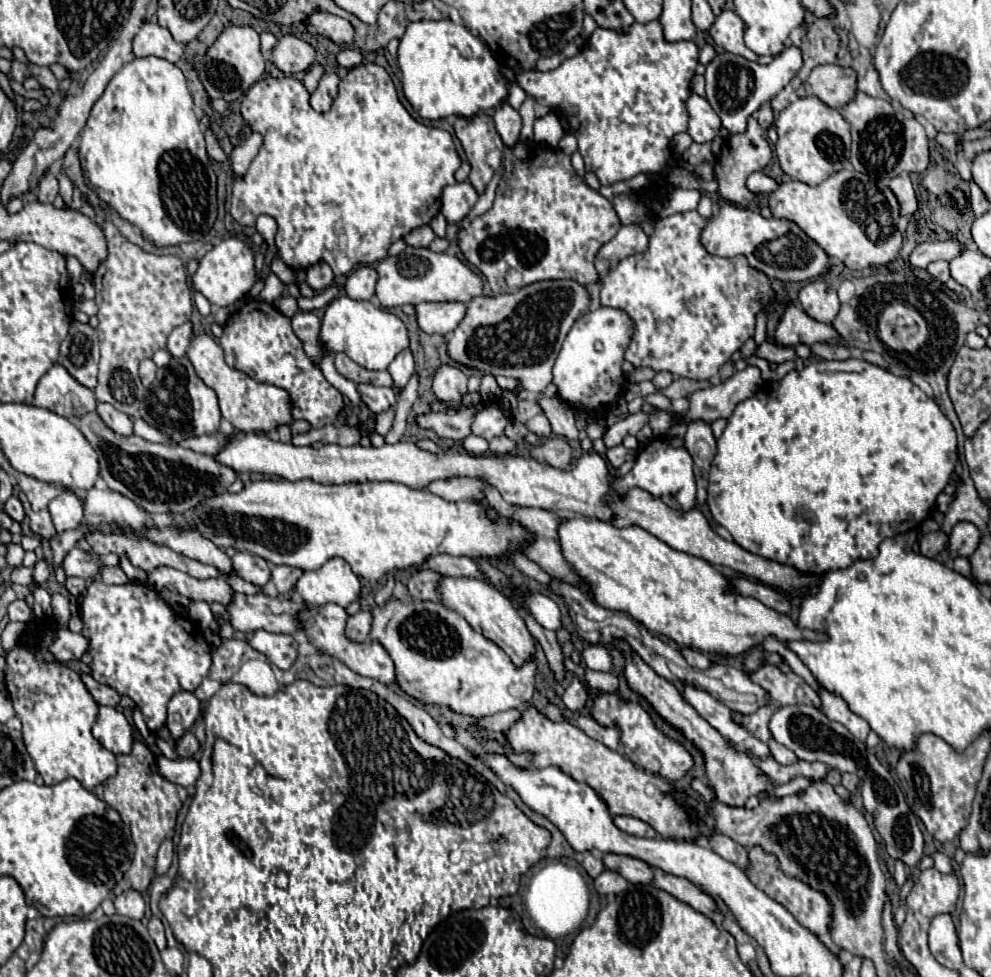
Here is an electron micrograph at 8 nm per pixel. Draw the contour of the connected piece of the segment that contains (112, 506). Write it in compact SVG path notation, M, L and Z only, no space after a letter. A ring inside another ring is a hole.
M89 489L85 493L85 523L101 523L101 521L115 521L119 525L141 529L141 527L153 527L149 513L145 513L141 507L137 507L131 499L115 493L115 491L99 491Z

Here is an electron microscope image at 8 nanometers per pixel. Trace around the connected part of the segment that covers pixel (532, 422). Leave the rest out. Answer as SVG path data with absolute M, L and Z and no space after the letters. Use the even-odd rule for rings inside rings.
M535 415L535 417L531 417L525 425L527 425L527 429L533 431L535 435L541 435L541 437L549 437L549 435L551 435L551 425L549 425L549 421L547 421L545 415Z

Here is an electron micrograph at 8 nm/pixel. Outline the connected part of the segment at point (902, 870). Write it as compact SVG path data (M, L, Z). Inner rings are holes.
M895 861L895 873L893 873L893 879L895 879L897 887L903 887L905 881L907 881L909 877L911 877L911 869L909 869L905 863Z

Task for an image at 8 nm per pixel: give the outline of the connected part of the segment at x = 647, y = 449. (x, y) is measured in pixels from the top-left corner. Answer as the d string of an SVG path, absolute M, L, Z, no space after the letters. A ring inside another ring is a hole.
M665 437L649 441L639 451L635 467L625 477L617 477L611 485L611 491L621 495L621 493L625 493L627 489L633 489L633 487L641 487L641 489L649 491L653 497L663 499L663 503L667 503L671 509L677 509L677 511L693 509L695 507L695 477L693 477L691 455L687 453L687 449L671 447Z

